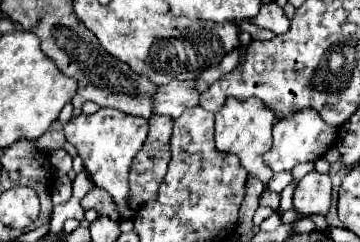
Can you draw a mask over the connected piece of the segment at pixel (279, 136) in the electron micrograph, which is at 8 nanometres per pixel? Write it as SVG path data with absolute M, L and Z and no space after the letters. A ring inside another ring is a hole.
M301 110L293 114L293 118L285 118L285 122L277 122L273 128L273 146L269 152L265 152L263 162L273 172L285 172L293 170L301 162L317 160L321 158L329 148L333 148L337 142L337 128L321 122L321 116L313 110Z

